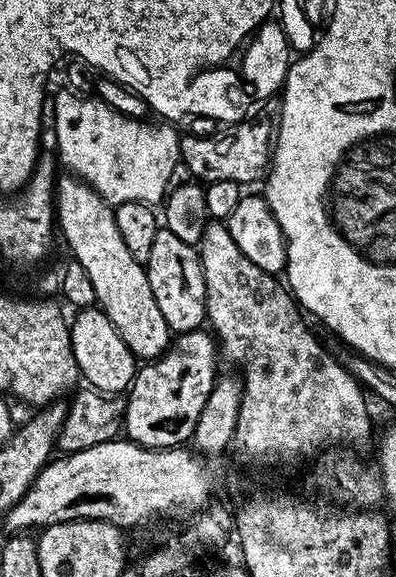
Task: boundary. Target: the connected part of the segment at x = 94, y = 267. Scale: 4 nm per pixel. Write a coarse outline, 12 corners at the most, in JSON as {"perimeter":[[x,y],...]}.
{"perimeter":[[57,182],[57,226],[98,309],[139,360],[167,353],[144,263],[113,206]]}

